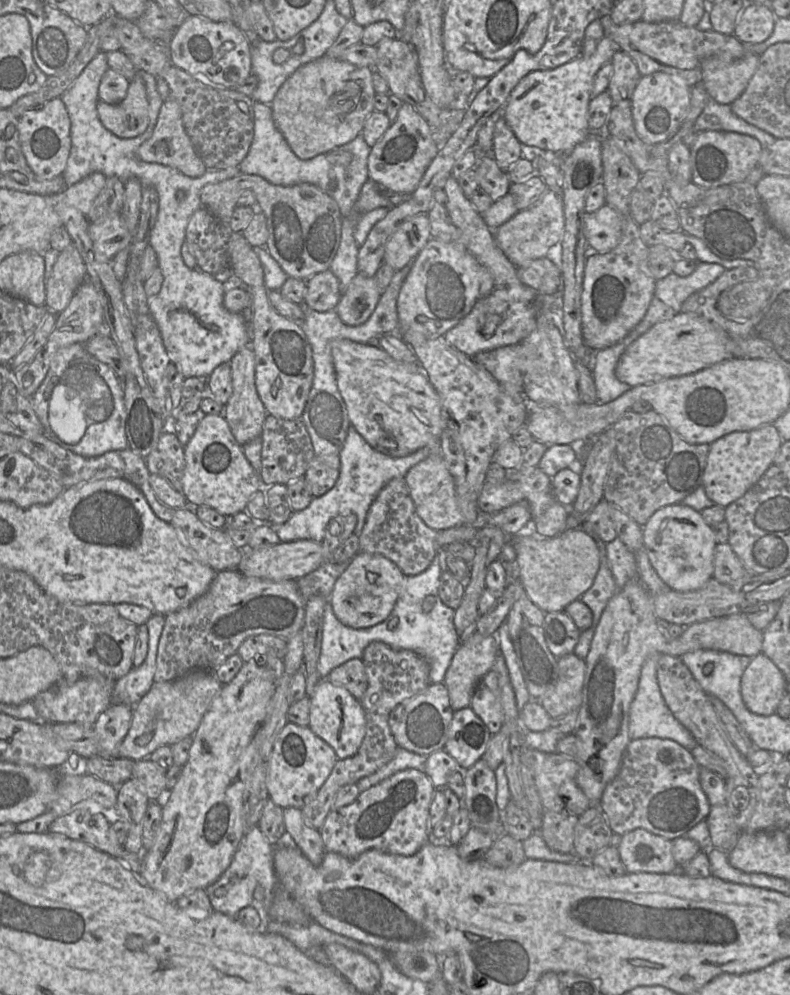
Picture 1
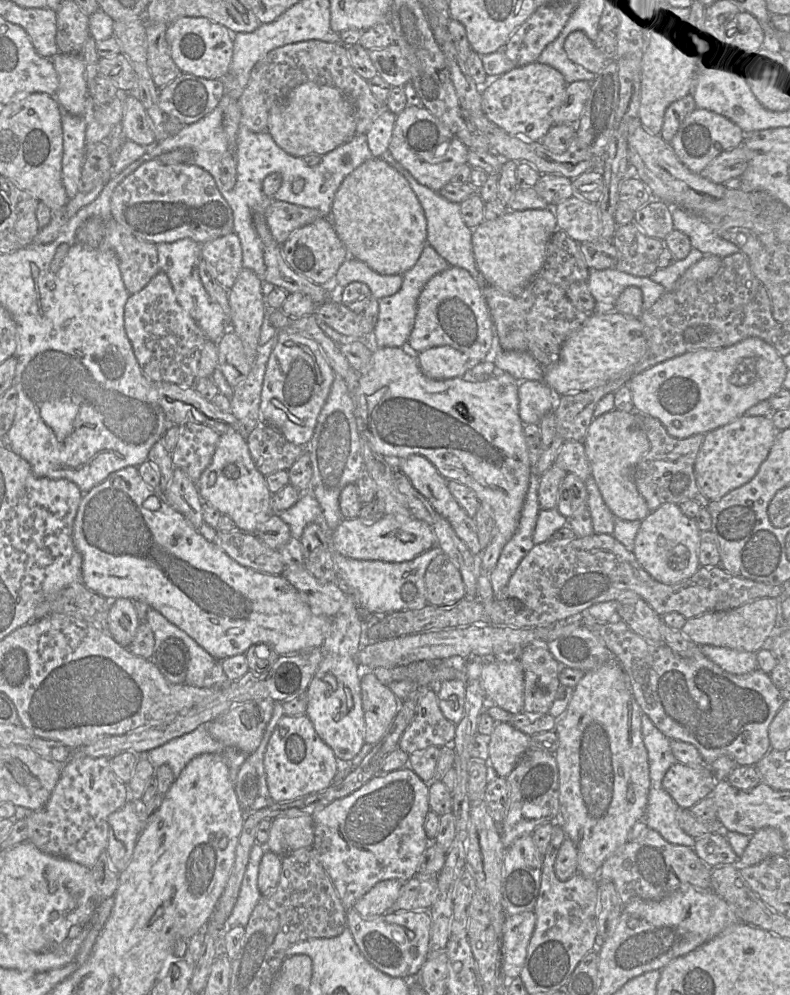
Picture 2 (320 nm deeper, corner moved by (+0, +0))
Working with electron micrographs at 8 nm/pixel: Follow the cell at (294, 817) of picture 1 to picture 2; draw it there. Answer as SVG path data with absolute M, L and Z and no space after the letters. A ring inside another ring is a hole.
M353 908L348 909L347 927L361 954L376 969L391 977L415 979L428 958L431 938L431 916L427 910L387 912L364 919Z

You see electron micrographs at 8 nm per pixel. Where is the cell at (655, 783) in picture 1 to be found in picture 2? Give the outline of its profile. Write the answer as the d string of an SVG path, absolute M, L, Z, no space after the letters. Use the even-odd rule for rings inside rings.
M674 763L666 772L662 786L674 802L684 809L690 809L707 797L715 786L716 780L708 765L687 766Z

